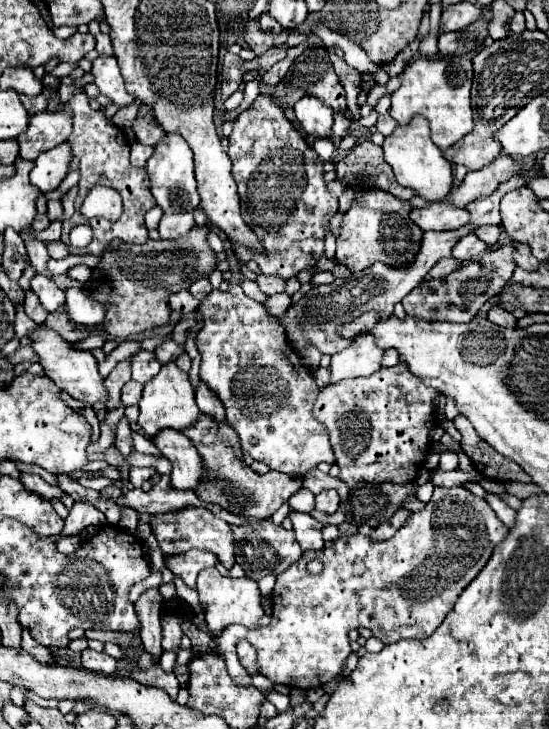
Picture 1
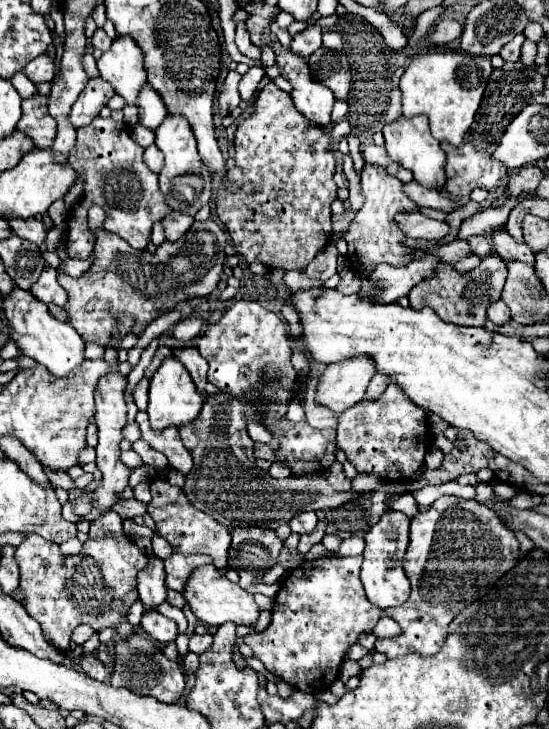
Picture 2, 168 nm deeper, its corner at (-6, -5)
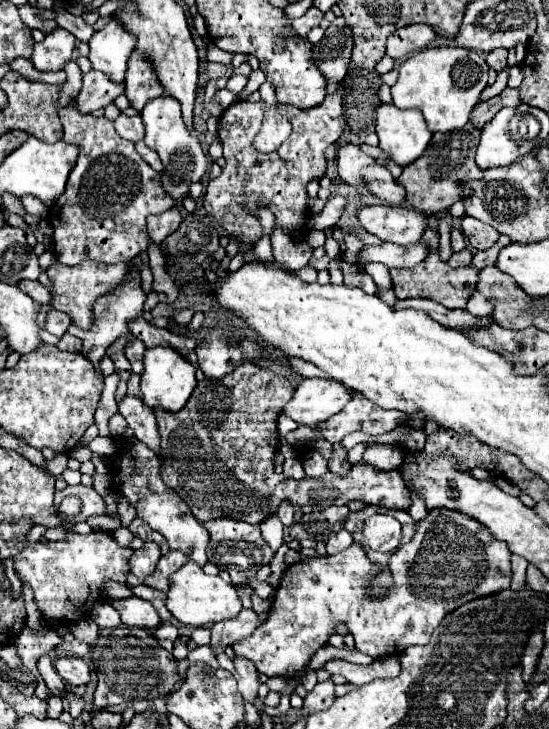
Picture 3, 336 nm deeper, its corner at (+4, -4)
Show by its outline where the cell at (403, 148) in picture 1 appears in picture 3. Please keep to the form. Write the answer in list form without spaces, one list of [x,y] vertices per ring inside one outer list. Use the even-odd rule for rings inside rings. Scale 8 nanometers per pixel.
[[[392,103],[378,107],[376,135],[380,139],[380,149],[400,167],[422,157],[432,139],[422,113],[414,109],[400,111]]]

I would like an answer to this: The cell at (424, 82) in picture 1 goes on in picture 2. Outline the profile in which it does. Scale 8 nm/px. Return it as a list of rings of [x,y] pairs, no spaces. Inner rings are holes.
[[[428,52],[410,62],[400,80],[402,92],[402,116],[412,118],[424,114],[430,118],[430,130],[436,140],[446,140],[452,146],[460,146],[468,128],[474,122],[474,114],[484,96],[492,64],[486,58],[474,58],[462,52]]]

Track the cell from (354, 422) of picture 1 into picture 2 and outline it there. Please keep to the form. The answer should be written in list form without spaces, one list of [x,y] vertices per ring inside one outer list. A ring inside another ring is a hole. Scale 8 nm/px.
[[[392,384],[378,400],[364,400],[346,412],[340,412],[338,446],[346,452],[358,472],[374,472],[388,482],[410,482],[432,446],[426,410],[408,402],[404,392]]]

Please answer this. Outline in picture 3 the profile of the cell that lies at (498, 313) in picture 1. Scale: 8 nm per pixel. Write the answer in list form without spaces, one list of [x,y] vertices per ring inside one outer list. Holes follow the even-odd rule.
[[[478,291],[470,297],[470,301],[468,301],[468,307],[466,307],[472,315],[476,315],[476,317],[482,317],[482,315],[492,315],[492,311],[494,311],[494,305],[490,305],[490,301],[486,299],[486,297],[482,297]]]

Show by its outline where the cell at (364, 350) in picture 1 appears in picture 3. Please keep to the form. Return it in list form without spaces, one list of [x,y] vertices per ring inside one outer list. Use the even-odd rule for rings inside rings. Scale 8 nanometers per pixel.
[[[302,379],[302,383],[296,387],[292,401],[282,413],[292,417],[296,423],[312,425],[340,413],[350,397],[350,391],[334,379]]]

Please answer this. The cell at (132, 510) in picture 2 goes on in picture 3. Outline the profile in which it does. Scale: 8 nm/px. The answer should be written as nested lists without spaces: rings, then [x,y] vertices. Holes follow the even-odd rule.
[[[74,485],[74,487],[66,487],[64,491],[56,491],[54,495],[54,507],[60,507],[60,501],[66,495],[78,495],[82,501],[82,513],[76,517],[76,523],[86,521],[88,517],[96,517],[96,515],[106,515],[106,503],[102,499],[102,495],[98,495],[94,491],[94,487],[84,487],[84,485]]]

